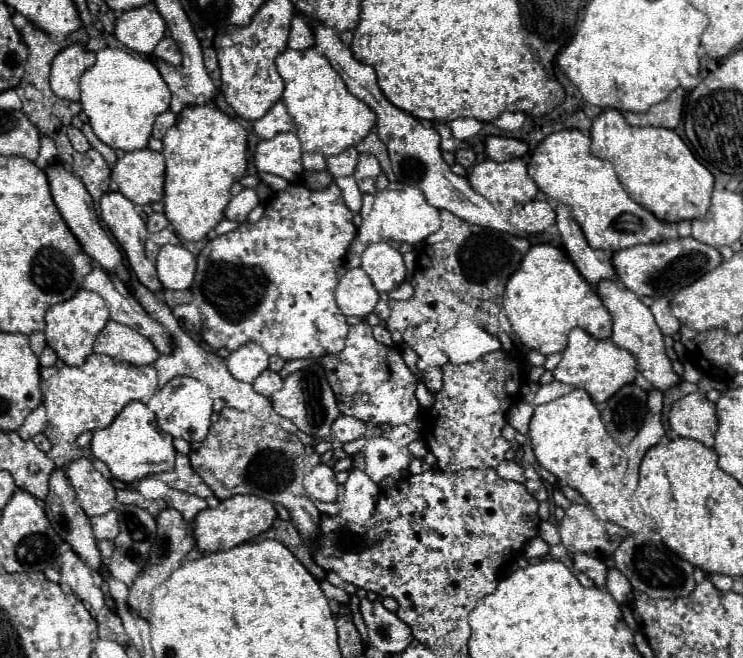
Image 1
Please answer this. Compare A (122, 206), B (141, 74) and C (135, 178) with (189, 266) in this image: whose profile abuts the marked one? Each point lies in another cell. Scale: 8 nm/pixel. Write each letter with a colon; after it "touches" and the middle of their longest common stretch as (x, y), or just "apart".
A: touches (158, 276)
B: apart
C: apart

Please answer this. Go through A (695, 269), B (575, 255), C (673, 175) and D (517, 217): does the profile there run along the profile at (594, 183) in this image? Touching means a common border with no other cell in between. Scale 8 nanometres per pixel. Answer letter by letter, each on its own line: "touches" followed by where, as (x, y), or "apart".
A: touches (644, 243)
B: touches (582, 228)
C: touches (628, 191)
D: touches (551, 203)

